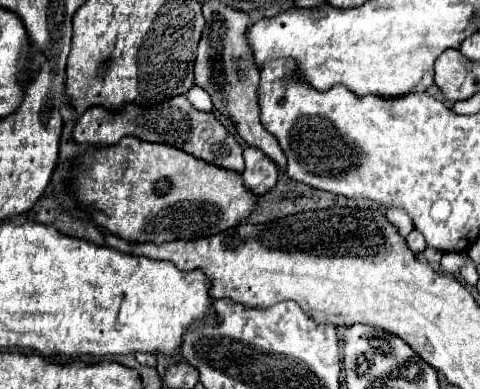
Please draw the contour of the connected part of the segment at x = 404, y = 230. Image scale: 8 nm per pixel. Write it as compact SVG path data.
M390 207L390 209L386 211L386 215L388 215L388 219L398 227L400 235L408 235L408 233L414 229L412 219L406 215L406 211L404 211L404 209L400 211L398 207Z

